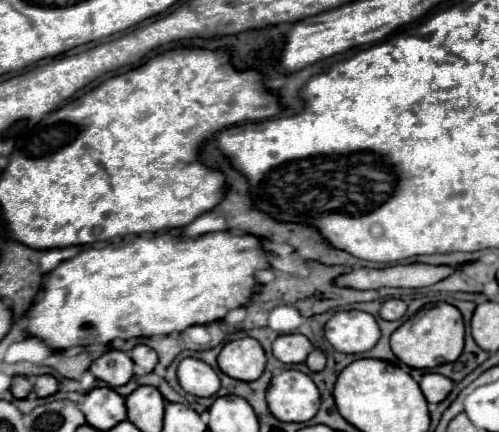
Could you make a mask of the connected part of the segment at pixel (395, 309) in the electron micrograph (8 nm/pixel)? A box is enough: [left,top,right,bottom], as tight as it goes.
[380,299,406,321]

